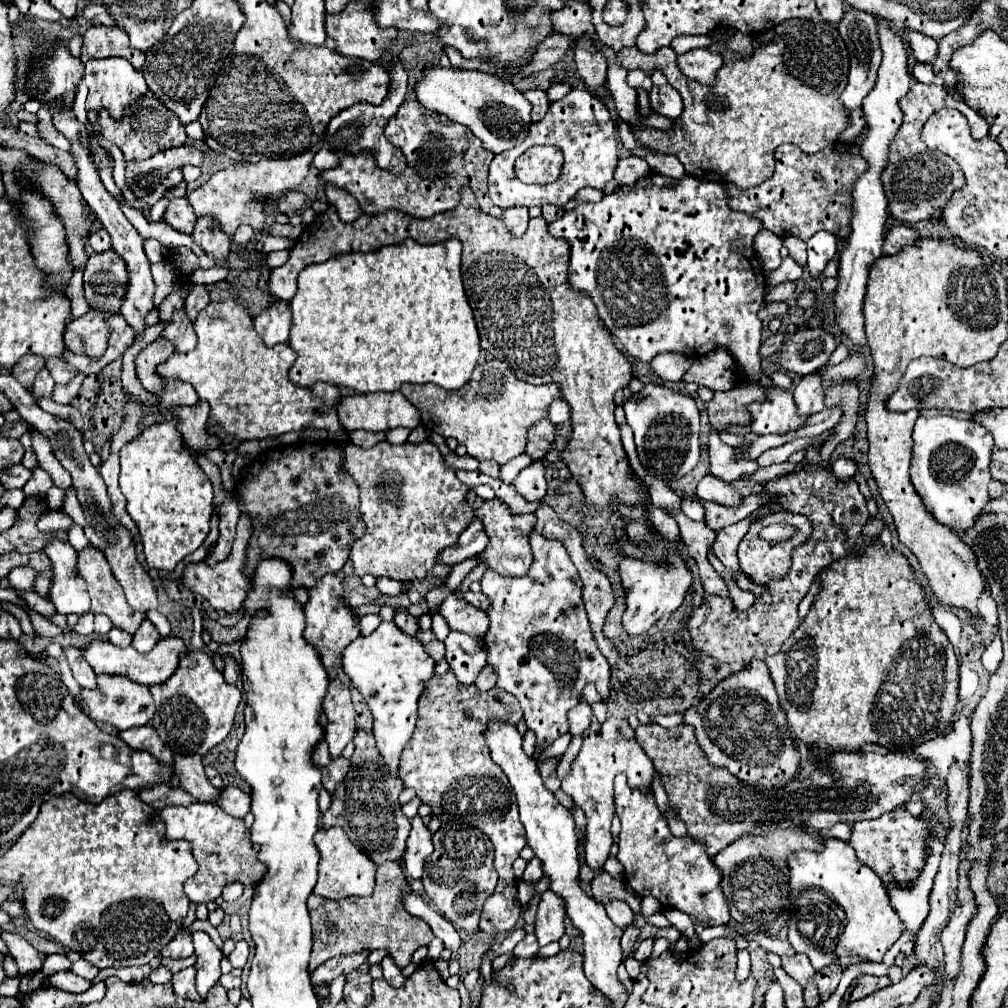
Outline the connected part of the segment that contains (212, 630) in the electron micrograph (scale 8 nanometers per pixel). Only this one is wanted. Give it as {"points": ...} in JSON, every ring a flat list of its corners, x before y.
{"points":[[243,617,235,627,227,629,227,627,219,625,219,623,213,621,213,619,203,619,203,627,205,627,207,633,211,635,211,639,217,641,217,643,225,643,225,645,241,643,243,637,245,637,245,631,247,631,247,623,249,623,249,619]]}

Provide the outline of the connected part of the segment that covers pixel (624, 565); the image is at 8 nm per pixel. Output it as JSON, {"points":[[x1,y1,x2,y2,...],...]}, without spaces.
{"points":[[675,549,667,551,667,559,663,563,625,557,619,565,619,573,627,591,627,611,623,615,623,627,631,635,647,631,661,619,663,613,673,613,675,609,679,609,693,581,687,563,677,555]]}

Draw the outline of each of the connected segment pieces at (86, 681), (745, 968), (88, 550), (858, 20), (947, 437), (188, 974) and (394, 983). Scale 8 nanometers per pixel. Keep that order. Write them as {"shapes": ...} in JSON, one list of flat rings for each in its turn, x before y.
{"shapes":[[[67,647,67,657,69,657,69,667,77,679,77,683,83,689,95,689,97,687,97,675,91,671,91,667,87,667,87,663,83,663,83,657,79,655,77,647]],[[739,951,737,955,739,955,737,979,739,979,739,981,745,981,745,979,749,977,749,971,751,971,751,967,749,967,749,951]],[[85,547,79,551,77,569,79,575,87,581,91,595,91,613,107,615,115,627,125,629,127,633,135,633,145,619,145,613,129,607,123,589,109,573,111,569,107,567,107,559,103,559,103,555,99,555,99,551,93,547]],[[851,9,849,13,845,13,845,17,839,23,839,33,849,49,851,55,851,71,849,71,849,83,845,87,845,91,841,93,841,103,845,107,845,111,853,111,861,107,861,101,865,99,865,95,875,87,877,81,877,69,881,65,881,47,879,47,879,35,877,35,877,23,875,17,869,13,863,13,859,9]],[[919,417,913,429,913,457,911,457,911,481,915,491,923,499,925,507,937,521,951,527,955,533,963,533,965,527,975,523,977,515,989,501,987,483,991,481,991,435,983,427,957,417]],[[189,967,189,969,183,969,183,971,177,971,173,975,173,989,175,989,175,995,183,997,183,999,193,999,193,1001,203,1001,203,997,197,993,197,985,195,985,195,969]],[[387,955,381,961,381,969,383,969,383,977,391,987,401,987,401,983,405,981,405,975,401,973,401,969,395,965,395,961]]]}

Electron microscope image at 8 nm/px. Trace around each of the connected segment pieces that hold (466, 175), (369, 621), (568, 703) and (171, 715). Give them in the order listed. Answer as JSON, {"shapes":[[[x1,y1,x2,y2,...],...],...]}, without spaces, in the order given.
{"shapes":[[[411,99,405,101,389,119,385,137,407,159,407,167,401,175,379,169,374,158,368,157,367,151,362,151,358,155,343,155,335,169,327,169,319,173,319,177,329,185,351,193,367,215,397,209,415,217,433,217,435,213,455,207,459,203,459,189,463,185,469,185,475,191,481,209,487,211,491,217,501,219,513,235,523,235,523,231,527,231,528,208,499,209,491,203,487,193,487,173,493,153,483,149,483,145,475,145,475,137,467,127,453,123,441,113,425,111,425,107,417,99]],[[367,615,367,617,359,619,359,625,361,625,361,635,369,635,369,633,373,633,373,631,379,627,379,623,381,623,379,615]],[[537,531,529,533,529,545,533,551,533,563,525,577,505,577,493,569,487,569,481,579,481,591,491,599,491,609,487,611,491,619,489,633,485,635,487,663,495,667,499,679,497,687,515,695,527,719,527,727,537,735,537,747,553,743,559,735,567,733,567,711,579,703,579,695,587,683,595,683,601,691,603,701,609,699,609,663,597,651,591,627,587,623,587,613,583,611,583,591,579,583,579,573,571,563,563,543,555,539,545,539]],[[203,651,183,653,171,679,151,687,151,693,157,705,151,725,167,733,167,743,173,753,201,757,227,737,241,701,241,691,223,679,223,673,213,665,211,655]]]}

